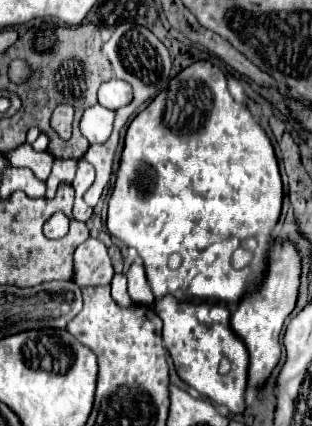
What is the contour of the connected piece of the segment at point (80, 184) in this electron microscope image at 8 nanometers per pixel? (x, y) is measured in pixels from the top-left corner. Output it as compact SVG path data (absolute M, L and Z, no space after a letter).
M92 168L92 174L90 174L90 170L88 170L88 174L74 178L72 186L74 186L74 190L76 190L76 196L82 196L82 194L90 188L92 182L94 182L94 168Z

